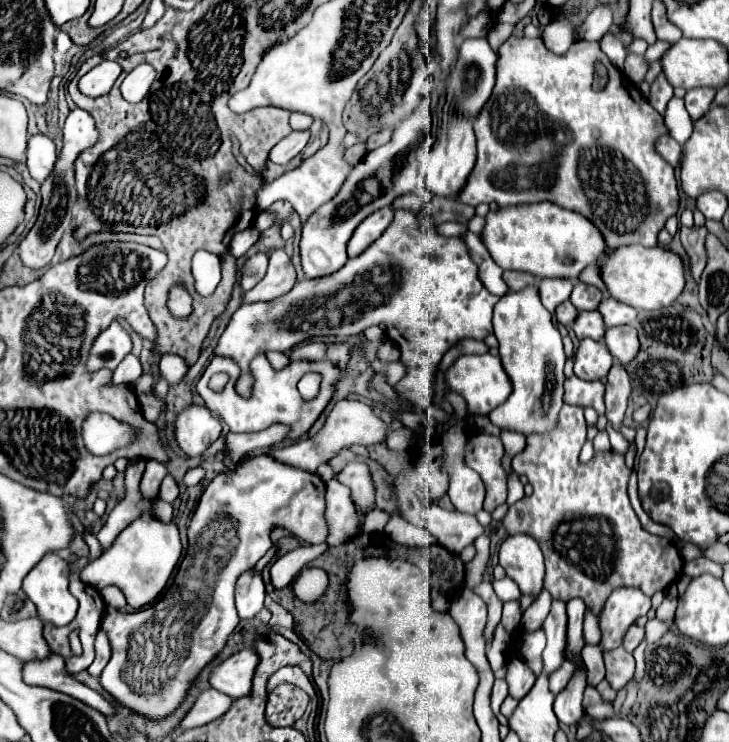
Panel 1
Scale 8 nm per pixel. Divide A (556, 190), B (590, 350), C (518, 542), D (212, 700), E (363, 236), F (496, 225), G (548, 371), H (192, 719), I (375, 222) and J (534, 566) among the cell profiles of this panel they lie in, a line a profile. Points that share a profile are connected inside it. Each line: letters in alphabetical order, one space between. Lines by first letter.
A
B
C J
D H
E I
F
G

